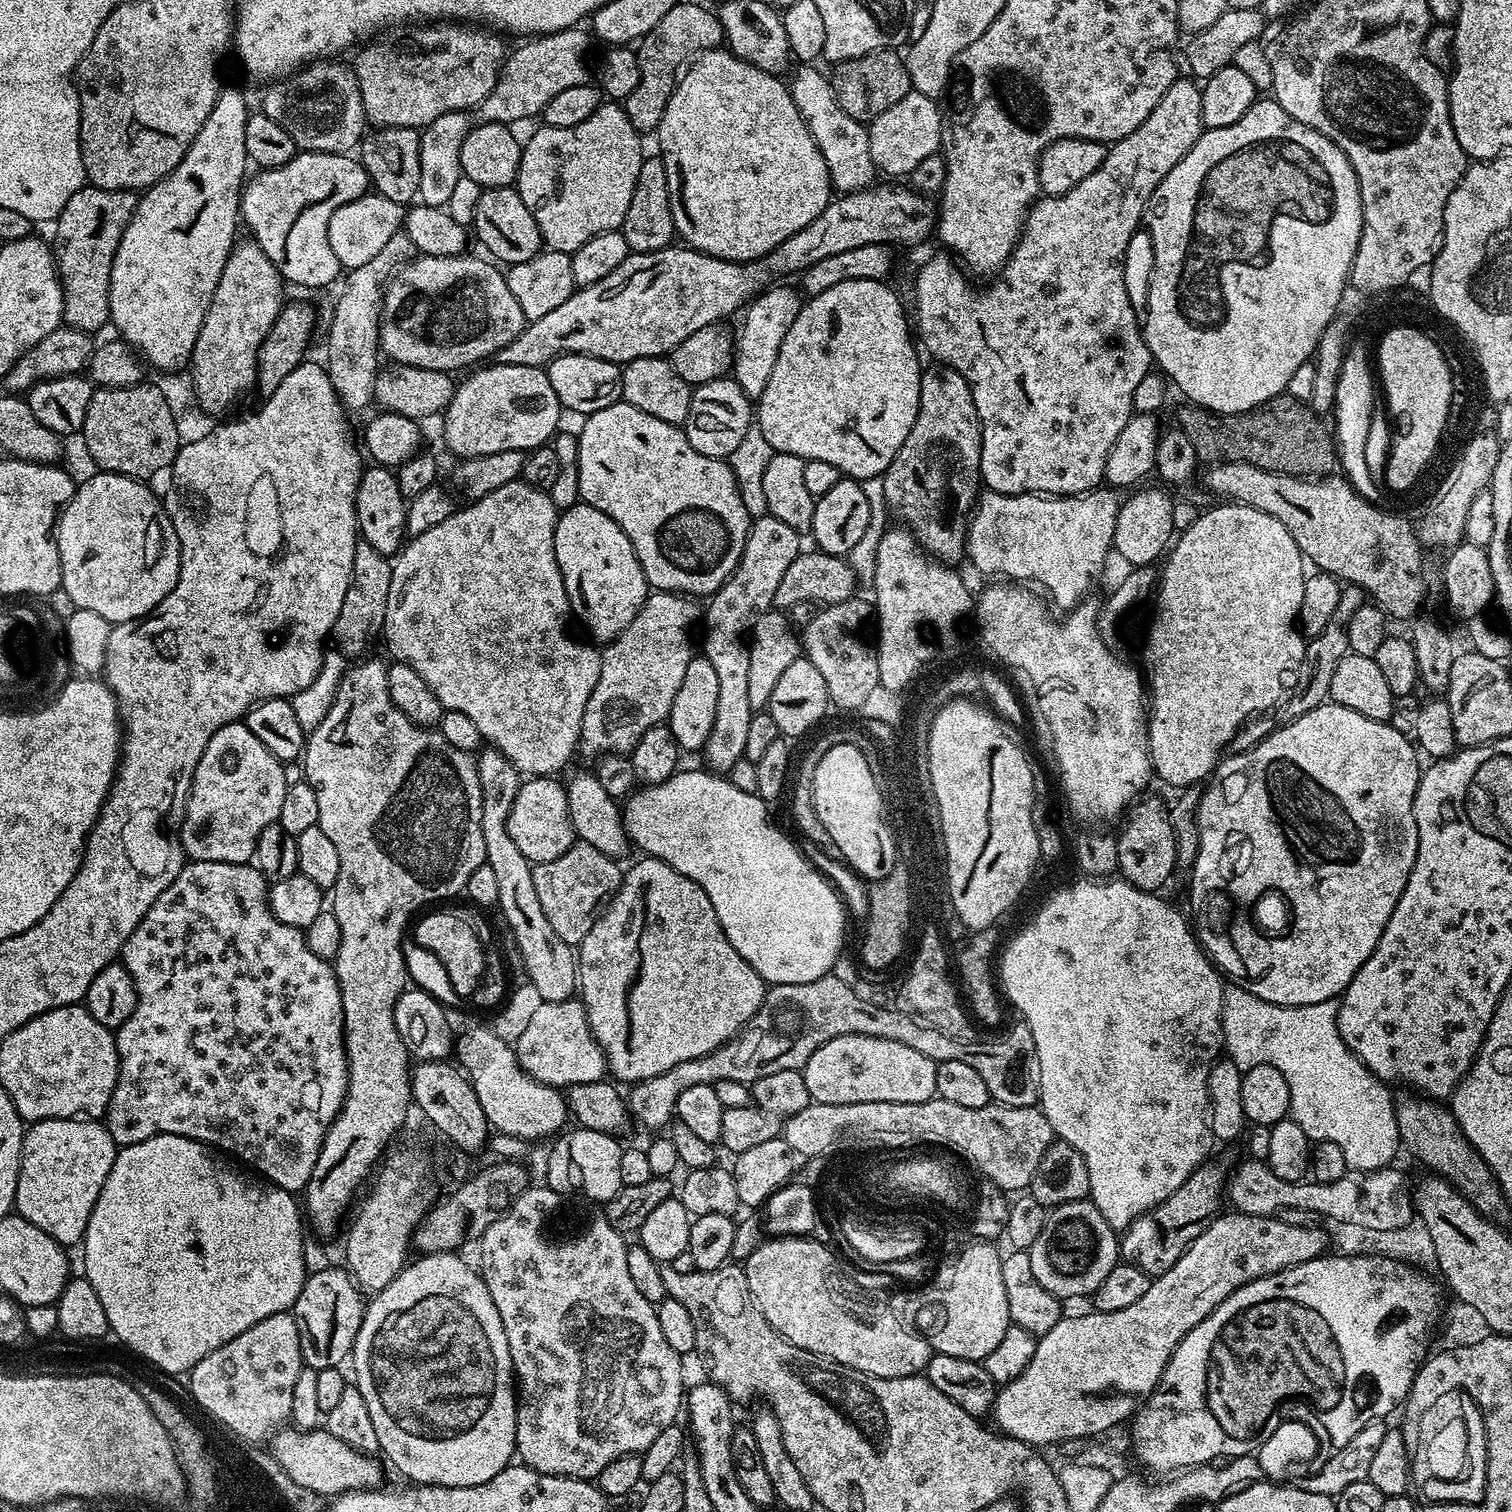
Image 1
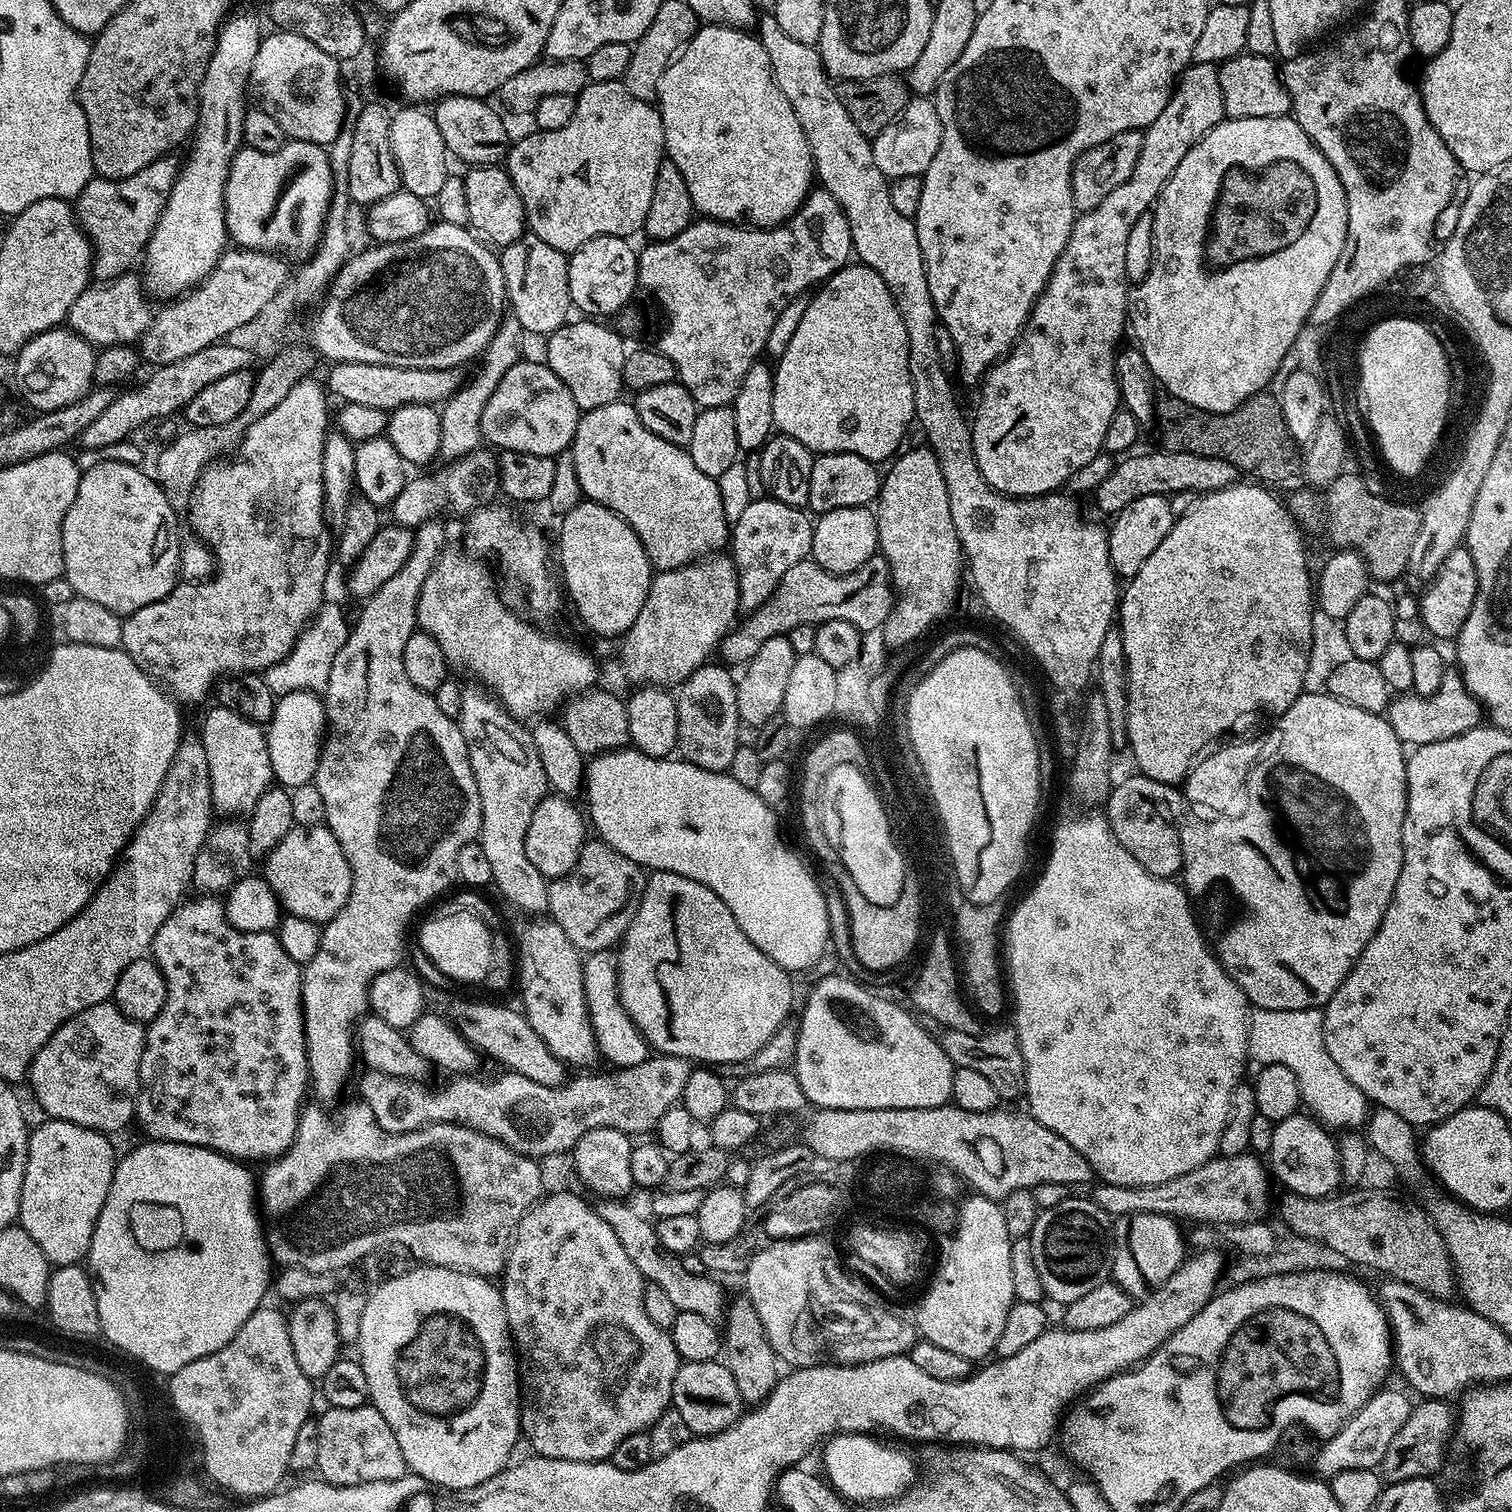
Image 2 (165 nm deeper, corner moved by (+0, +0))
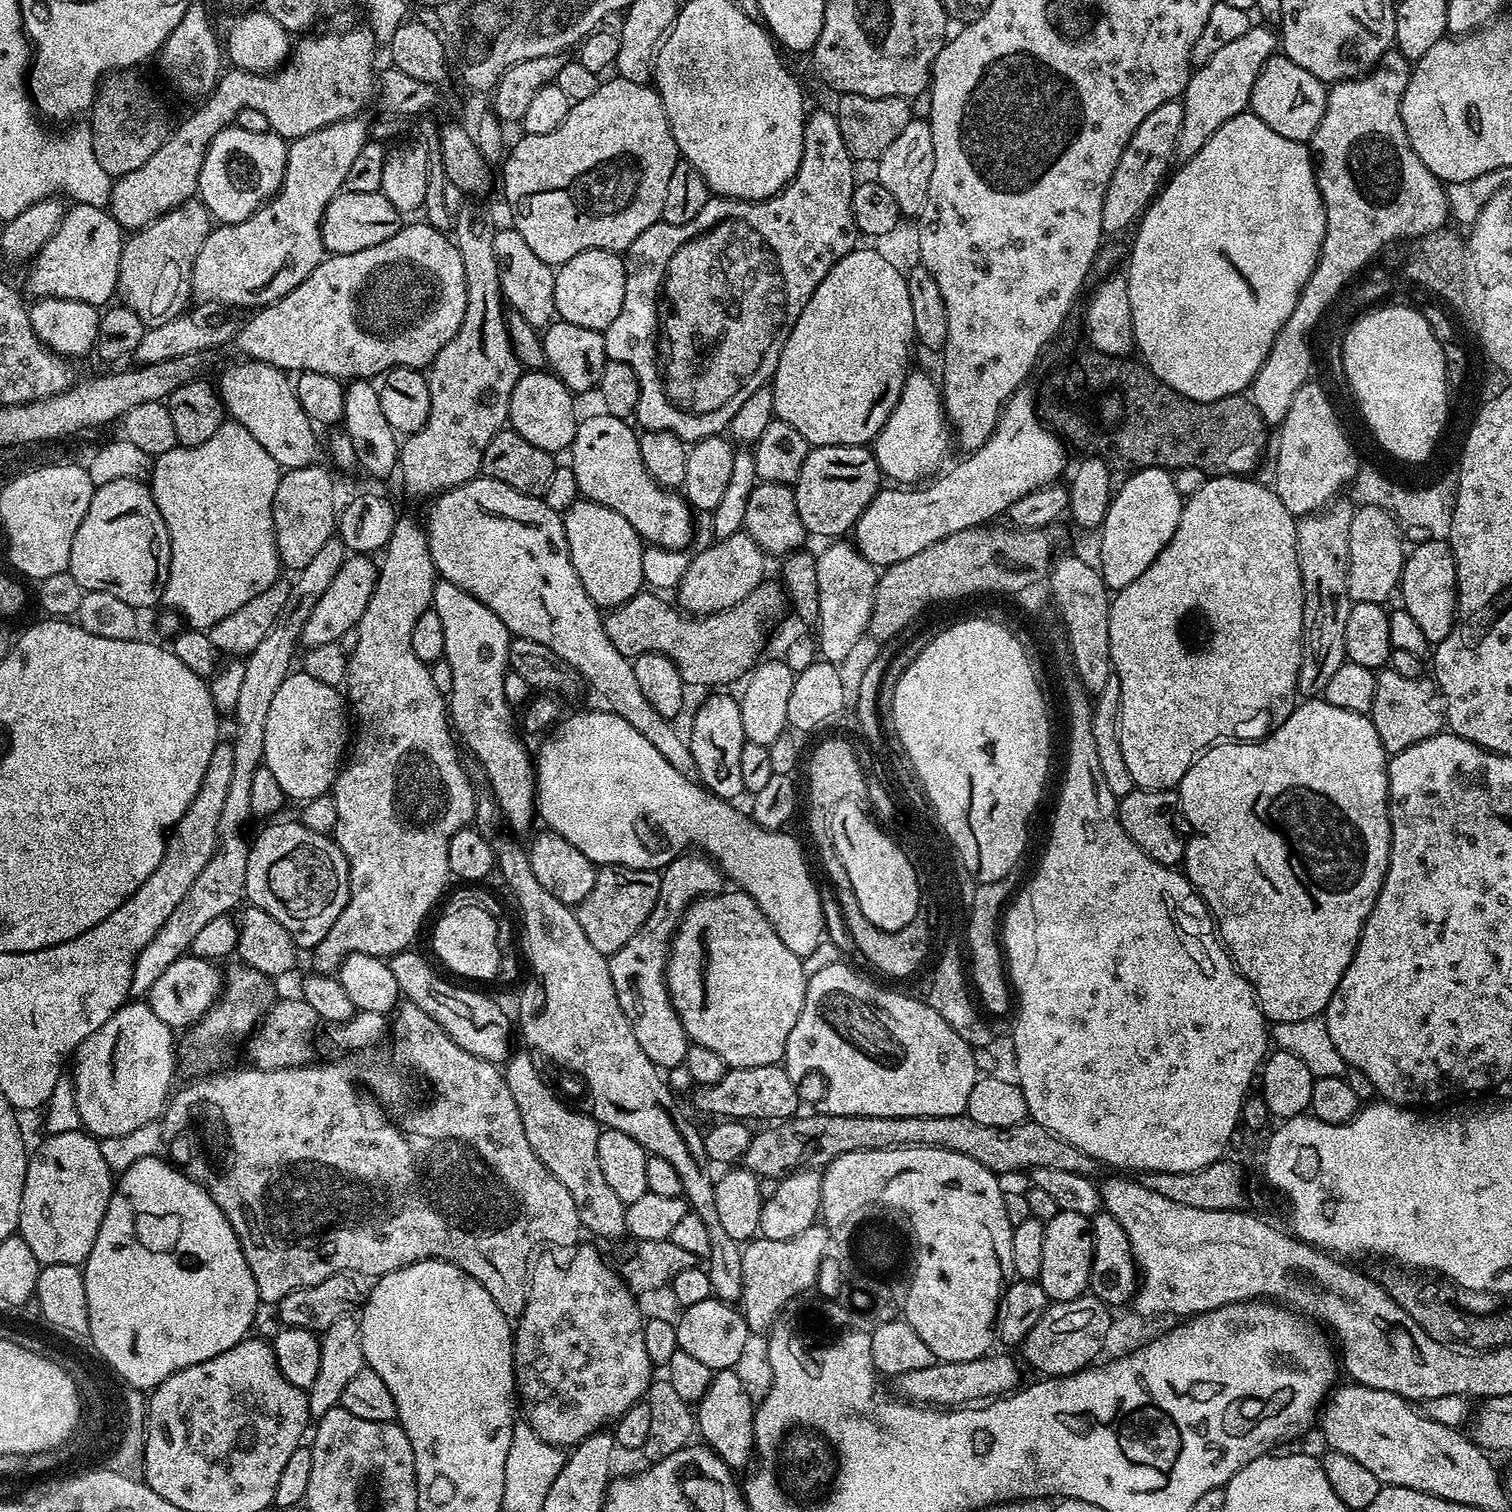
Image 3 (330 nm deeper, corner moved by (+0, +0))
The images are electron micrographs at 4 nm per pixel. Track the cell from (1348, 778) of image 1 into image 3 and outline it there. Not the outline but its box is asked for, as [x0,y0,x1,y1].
[1178,698,1392,1024]

